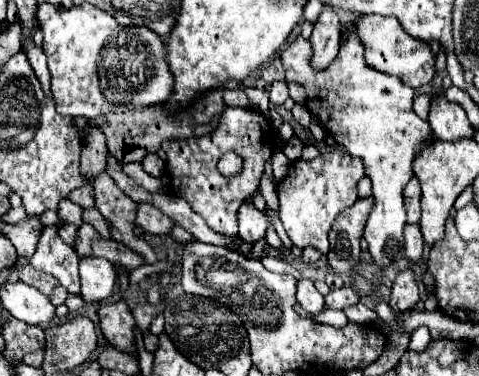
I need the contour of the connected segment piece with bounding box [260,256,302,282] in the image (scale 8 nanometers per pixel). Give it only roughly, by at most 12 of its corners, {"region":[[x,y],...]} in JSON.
{"region":[[263,256],[260,261],[272,272],[292,272],[296,281],[301,273],[290,264],[274,257]]}

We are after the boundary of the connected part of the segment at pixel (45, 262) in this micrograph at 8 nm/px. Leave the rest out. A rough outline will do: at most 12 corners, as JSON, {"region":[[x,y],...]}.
{"region":[[55,228],[51,246],[37,246],[35,270],[81,294],[79,258]]}

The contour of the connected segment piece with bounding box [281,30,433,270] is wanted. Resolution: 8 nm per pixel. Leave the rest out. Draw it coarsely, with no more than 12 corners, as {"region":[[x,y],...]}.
{"region":[[345,30],[323,72],[297,36],[285,80],[373,182],[373,262],[395,262],[403,186],[433,138],[413,88],[367,68]]}

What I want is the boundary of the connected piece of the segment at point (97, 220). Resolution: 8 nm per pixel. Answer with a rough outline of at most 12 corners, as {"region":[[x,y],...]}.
{"region":[[95,208],[83,212],[91,224],[103,238],[111,238],[111,226]]}

